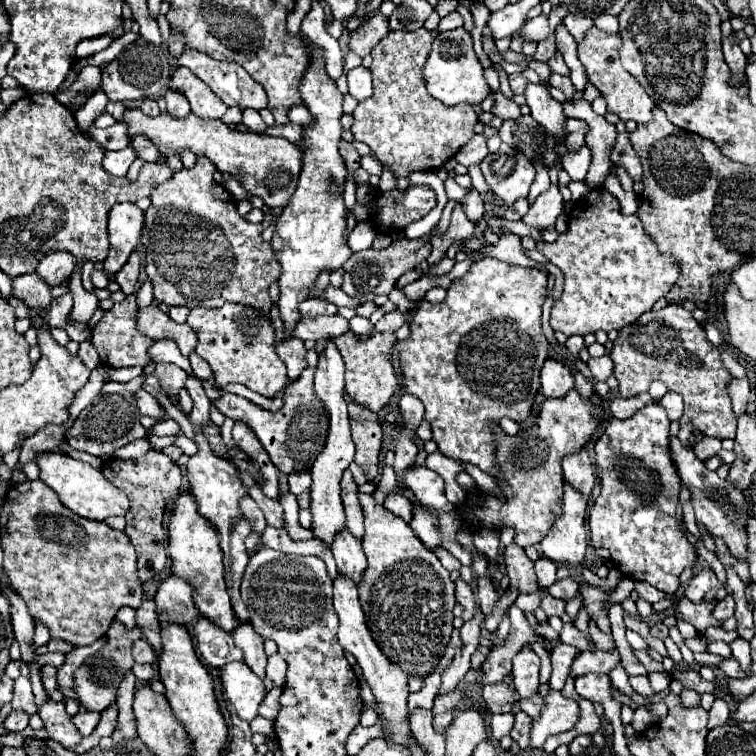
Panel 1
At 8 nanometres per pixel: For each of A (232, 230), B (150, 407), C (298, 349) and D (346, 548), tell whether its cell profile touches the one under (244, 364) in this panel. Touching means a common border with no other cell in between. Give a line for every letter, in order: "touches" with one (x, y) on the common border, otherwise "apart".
A: touches (231, 302)
B: apart
C: touches (281, 360)
D: apart

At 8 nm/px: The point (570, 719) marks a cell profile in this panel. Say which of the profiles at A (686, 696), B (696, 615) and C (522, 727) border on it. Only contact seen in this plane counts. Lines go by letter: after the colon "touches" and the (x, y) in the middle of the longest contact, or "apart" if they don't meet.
A: apart
B: apart
C: touches (529, 733)

